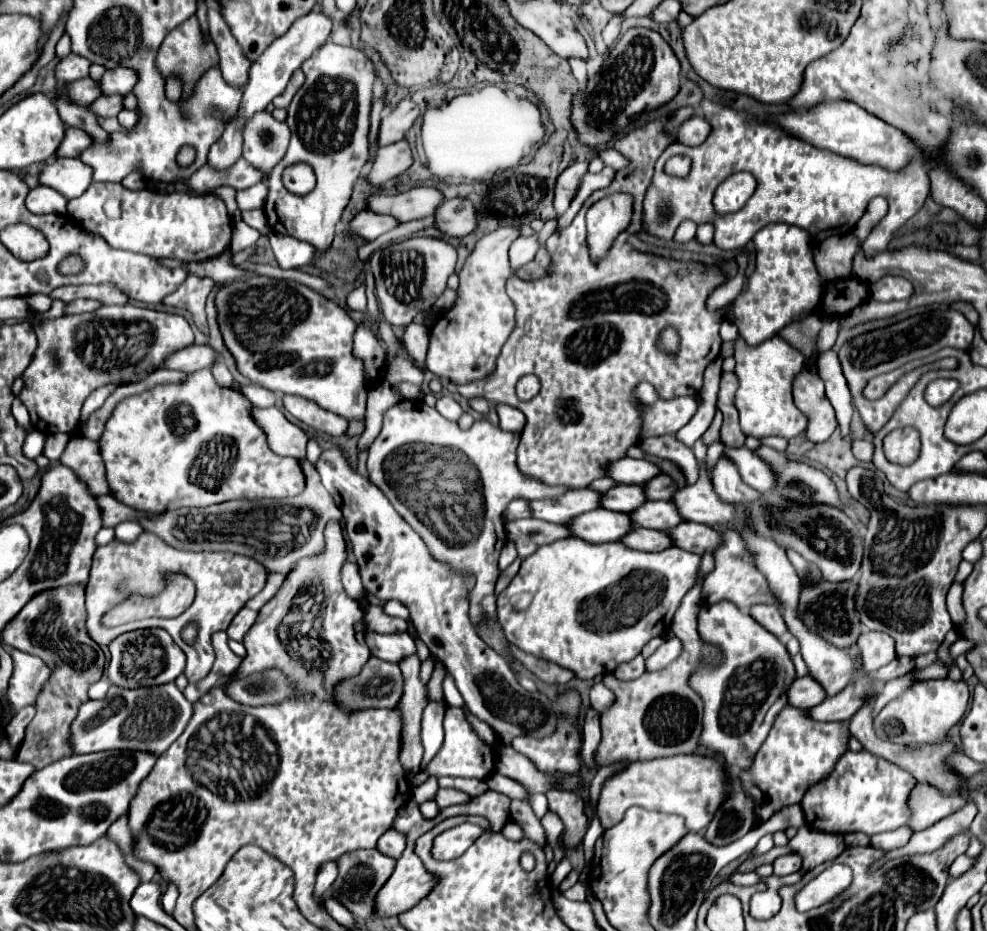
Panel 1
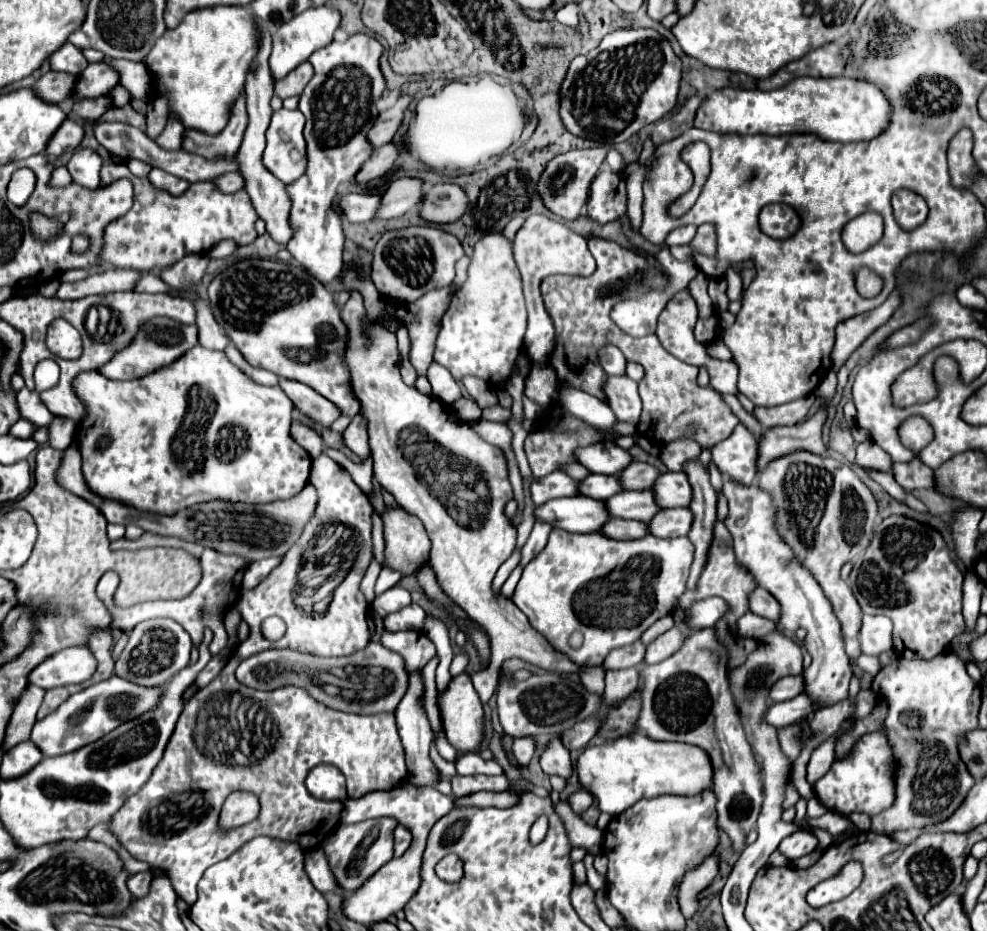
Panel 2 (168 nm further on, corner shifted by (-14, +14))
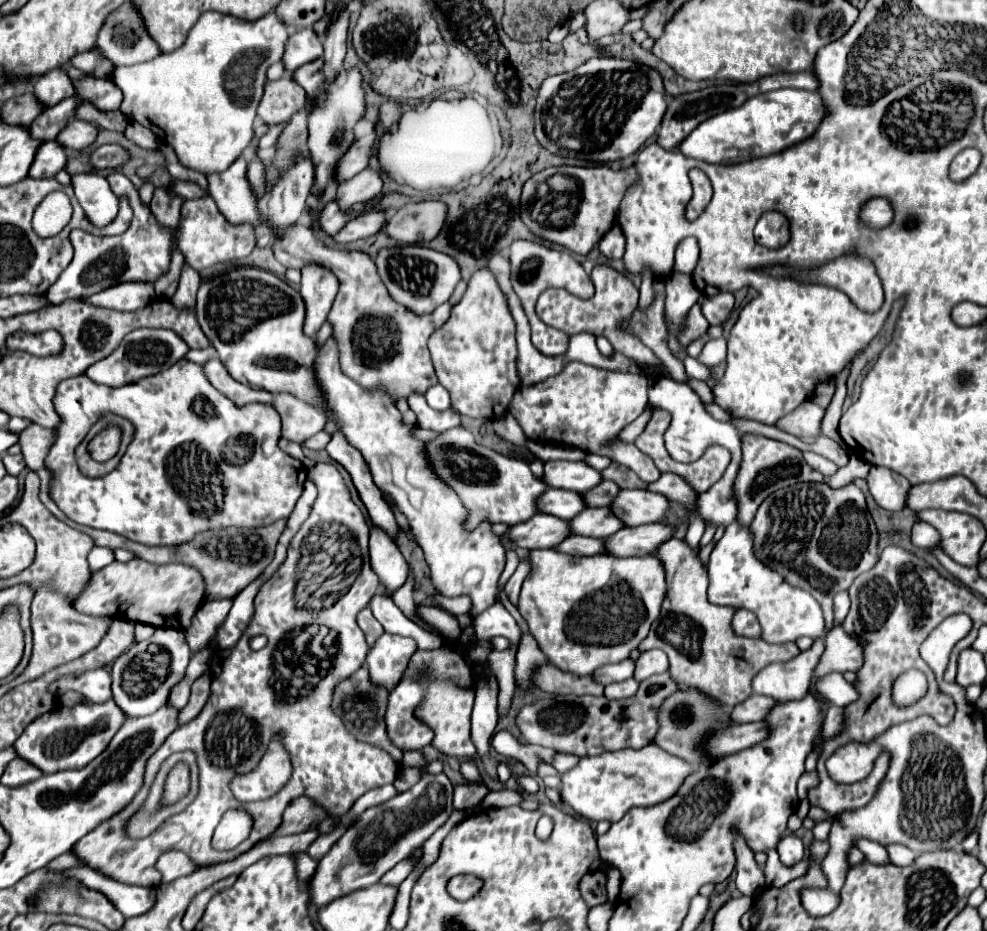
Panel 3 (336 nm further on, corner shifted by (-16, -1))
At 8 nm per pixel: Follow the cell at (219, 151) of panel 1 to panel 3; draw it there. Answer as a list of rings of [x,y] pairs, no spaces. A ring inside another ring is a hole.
[[[304,28],[294,32],[288,42],[286,42],[286,52],[284,52],[284,68],[288,74],[292,74],[296,68],[302,64],[308,64],[312,60],[318,60],[322,56],[322,40],[312,28]]]

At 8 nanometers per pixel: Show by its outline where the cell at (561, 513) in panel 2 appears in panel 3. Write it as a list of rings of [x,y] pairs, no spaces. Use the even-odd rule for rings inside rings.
[[[536,514],[524,524],[510,528],[510,540],[514,546],[536,550],[536,548],[556,548],[570,536],[568,520],[560,520],[550,514]]]

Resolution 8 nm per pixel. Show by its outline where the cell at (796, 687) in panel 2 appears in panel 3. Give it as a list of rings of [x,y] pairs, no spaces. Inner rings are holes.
[[[750,696],[746,702],[738,704],[730,718],[732,722],[756,722],[756,720],[764,720],[770,712],[770,708],[774,708],[778,704],[778,700],[772,700],[772,696]]]

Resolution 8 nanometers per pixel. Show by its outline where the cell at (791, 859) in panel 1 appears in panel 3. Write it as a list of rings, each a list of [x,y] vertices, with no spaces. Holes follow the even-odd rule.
[[[786,836],[778,842],[778,854],[784,866],[794,866],[804,858],[804,844],[796,836]]]

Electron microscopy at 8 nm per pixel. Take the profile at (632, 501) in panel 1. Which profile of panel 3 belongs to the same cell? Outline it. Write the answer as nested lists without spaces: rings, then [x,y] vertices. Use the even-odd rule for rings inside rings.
[[[548,488],[548,492],[544,492],[544,496],[540,498],[538,508],[544,514],[572,520],[572,516],[578,516],[586,508],[586,504],[584,504],[584,496],[580,492]]]

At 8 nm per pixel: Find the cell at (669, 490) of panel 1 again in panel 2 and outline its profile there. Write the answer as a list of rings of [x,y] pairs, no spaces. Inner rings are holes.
[[[630,463],[620,471],[618,481],[622,489],[650,489],[650,483],[654,483],[654,477],[658,475],[660,473],[648,463]]]

